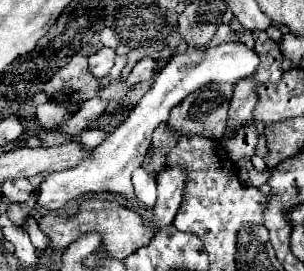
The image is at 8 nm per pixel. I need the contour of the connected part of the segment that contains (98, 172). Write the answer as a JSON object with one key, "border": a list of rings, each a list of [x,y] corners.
{"border":[[[222,42],[214,48],[186,48],[184,52],[176,52],[174,58],[158,72],[154,78],[154,86],[144,94],[142,102],[136,104],[134,110],[128,112],[126,120],[100,144],[94,148],[92,156],[82,160],[78,166],[52,172],[40,188],[38,204],[48,210],[64,208],[64,204],[72,198],[80,198],[88,192],[112,192],[120,194],[128,200],[134,200],[134,188],[130,174],[134,168],[142,166],[144,156],[152,142],[152,132],[158,124],[168,120],[170,110],[182,102],[190,92],[198,90],[210,82],[236,82],[248,78],[258,66],[258,54],[242,42]]]}

